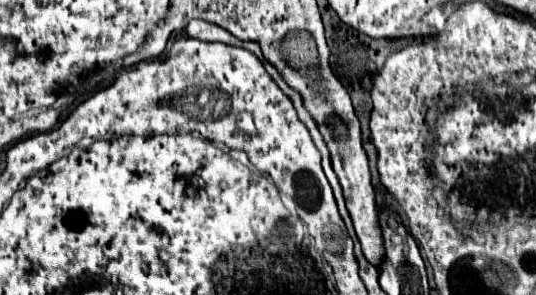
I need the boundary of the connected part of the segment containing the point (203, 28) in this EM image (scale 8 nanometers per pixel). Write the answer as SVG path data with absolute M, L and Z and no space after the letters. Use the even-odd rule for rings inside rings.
M192 19L186 27L186 33L194 39L200 39L200 41L220 41L220 43L226 43L226 45L236 45L236 47L244 47L248 45L250 49L250 43L244 43L240 39L236 39L232 33L228 33L226 29L214 25L214 23L206 23L202 19Z

